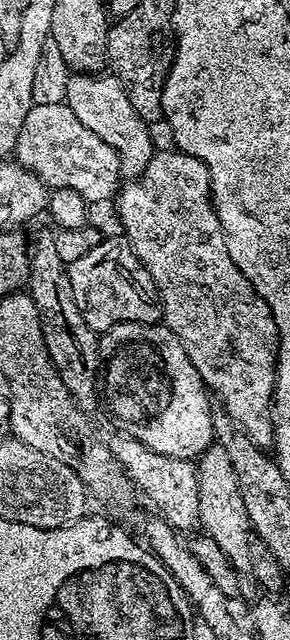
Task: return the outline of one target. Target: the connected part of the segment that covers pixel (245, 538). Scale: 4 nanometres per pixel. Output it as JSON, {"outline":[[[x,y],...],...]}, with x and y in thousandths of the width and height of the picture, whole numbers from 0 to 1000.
{"outline":[[[734,694],[690,711],[676,753],[679,800],[690,803],[686,820],[703,822],[700,833],[766,856],[817,894],[841,900],[866,898],[879,877],[862,863],[869,856],[907,858],[910,847],[883,836],[862,806],[848,806],[831,788],[828,764],[793,730],[793,713],[779,713],[779,700]]]}

